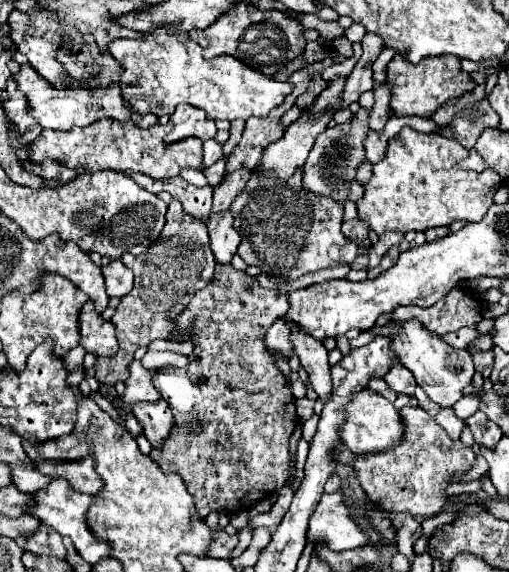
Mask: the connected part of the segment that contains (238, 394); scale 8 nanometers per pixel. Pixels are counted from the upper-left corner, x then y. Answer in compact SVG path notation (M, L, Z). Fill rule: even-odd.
M218 263L212 281L206 283L204 289L194 295L190 305L174 319L174 333L170 339L192 341L194 351L188 355L188 367L178 369L174 365L164 365L154 375L154 387L160 391L162 399L170 403L176 423L166 445L162 449L152 449L150 457L166 473L176 473L186 481L202 517L210 511L248 511L248 507L264 499L264 495L272 495L290 477L288 441L298 423L296 399L290 387L286 387L286 377L262 345L262 335L266 335L272 321L286 313L286 309L286 293L260 287L256 277L234 269L232 263Z

